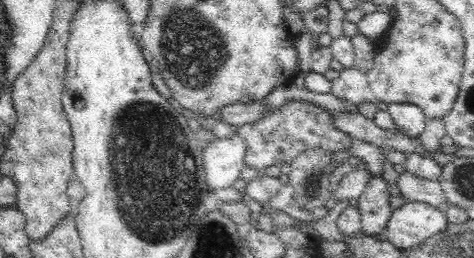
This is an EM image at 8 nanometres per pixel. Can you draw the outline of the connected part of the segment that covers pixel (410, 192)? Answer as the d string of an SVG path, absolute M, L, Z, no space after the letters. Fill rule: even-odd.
M411 173L400 174L397 180L401 195L408 201L427 203L442 211L442 206L449 203L437 180L427 180Z

